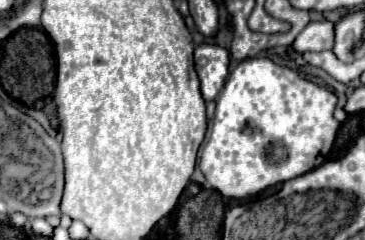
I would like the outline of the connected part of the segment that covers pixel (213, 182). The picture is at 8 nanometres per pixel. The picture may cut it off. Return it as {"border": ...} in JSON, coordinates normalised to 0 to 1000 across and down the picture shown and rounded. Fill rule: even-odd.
{"border":[[[732,238],[660,254],[627,304],[616,363],[600,388],[589,488],[573,513],[556,588],[545,704],[567,754],[564,779],[600,796],[627,829],[671,829],[715,804],[742,771],[792,754],[885,688],[929,538],[929,513],[912,488],[918,438],[923,404],[907,379],[819,321],[792,279],[770,279]]]}

